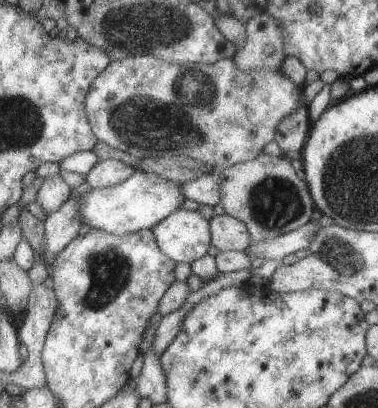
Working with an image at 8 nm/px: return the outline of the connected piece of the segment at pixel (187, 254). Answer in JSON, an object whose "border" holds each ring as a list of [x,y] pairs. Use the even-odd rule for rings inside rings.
{"border":[[[182,208],[171,212],[166,218],[159,220],[151,228],[158,248],[176,262],[190,264],[206,255],[210,248],[209,220],[206,220],[197,211],[184,210]]]}

